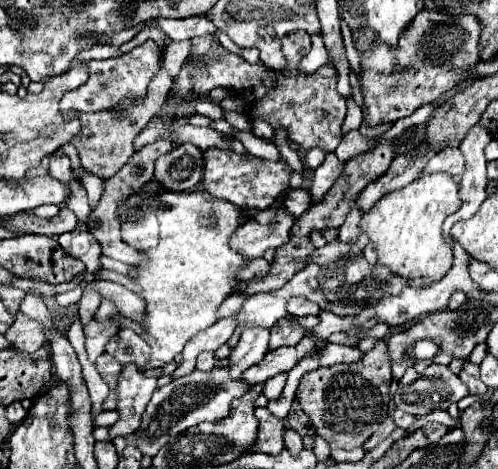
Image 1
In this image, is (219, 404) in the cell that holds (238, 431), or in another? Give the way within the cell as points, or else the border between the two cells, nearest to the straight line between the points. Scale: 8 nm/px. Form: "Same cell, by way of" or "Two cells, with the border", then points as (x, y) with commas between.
Two cells, with the border (192, 431), (192, 429), (203, 422), (215, 423), (229, 417), (232, 412), (233, 402), (245, 395), (250, 395)

